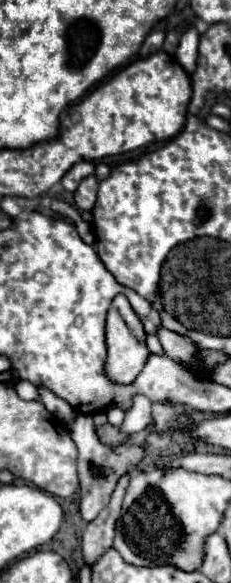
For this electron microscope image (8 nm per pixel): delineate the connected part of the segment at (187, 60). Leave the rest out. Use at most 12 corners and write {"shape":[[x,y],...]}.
{"shape":[[189,27],[177,47],[177,61],[193,75],[199,33]]}

